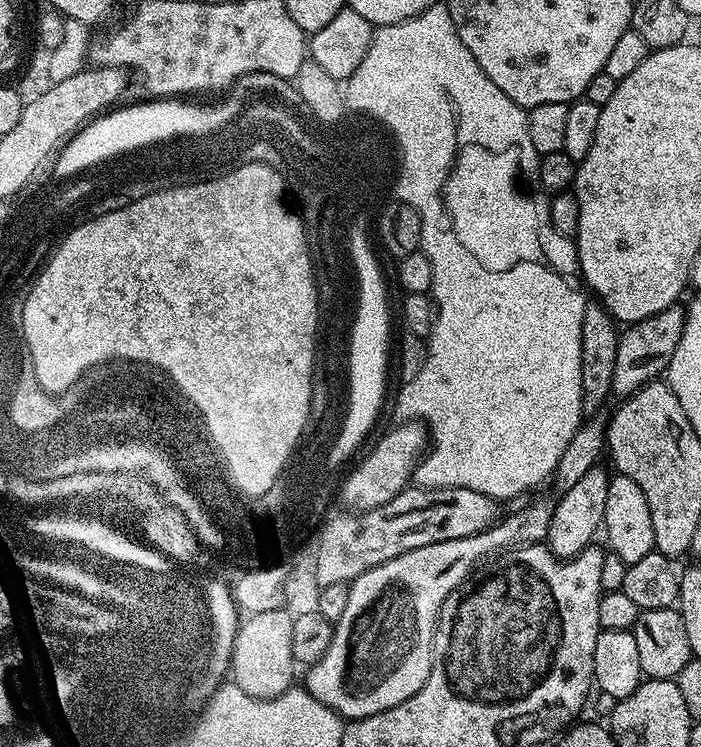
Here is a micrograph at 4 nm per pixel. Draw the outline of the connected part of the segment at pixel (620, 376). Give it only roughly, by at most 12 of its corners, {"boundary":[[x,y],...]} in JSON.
{"boundary":[[683,307],[627,325],[612,392],[623,398],[667,369]]}

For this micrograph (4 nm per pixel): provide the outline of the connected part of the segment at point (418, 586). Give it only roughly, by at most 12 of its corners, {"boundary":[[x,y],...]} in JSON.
{"boundary":[[551,503],[418,546],[348,584],[303,687],[345,721],[430,674],[444,599],[507,548],[543,545]]}

